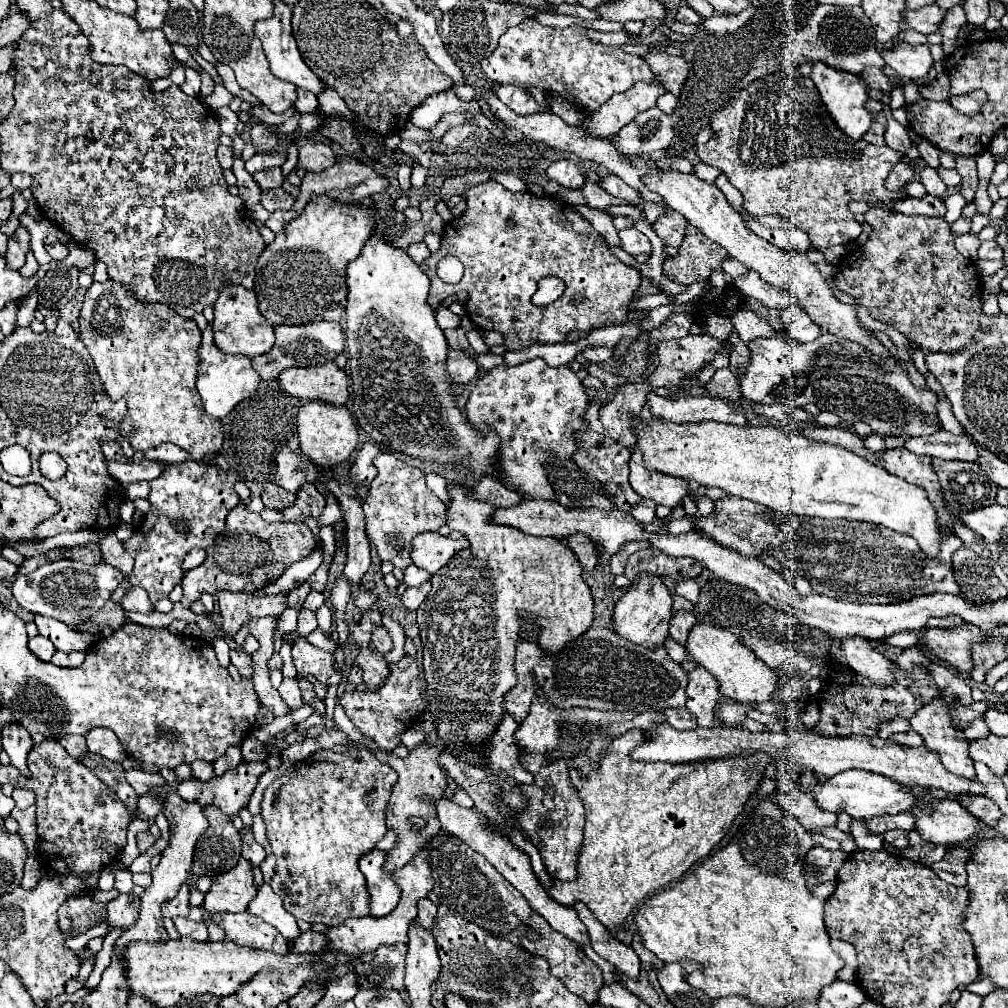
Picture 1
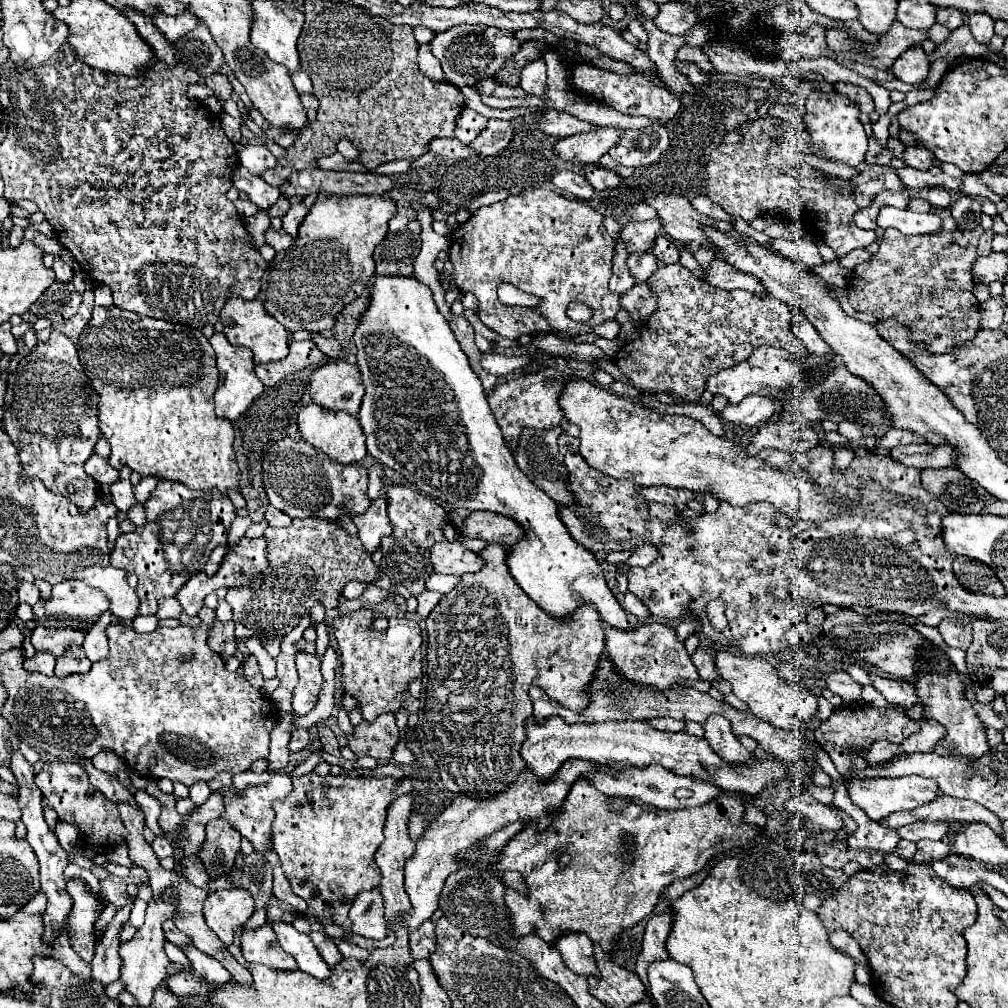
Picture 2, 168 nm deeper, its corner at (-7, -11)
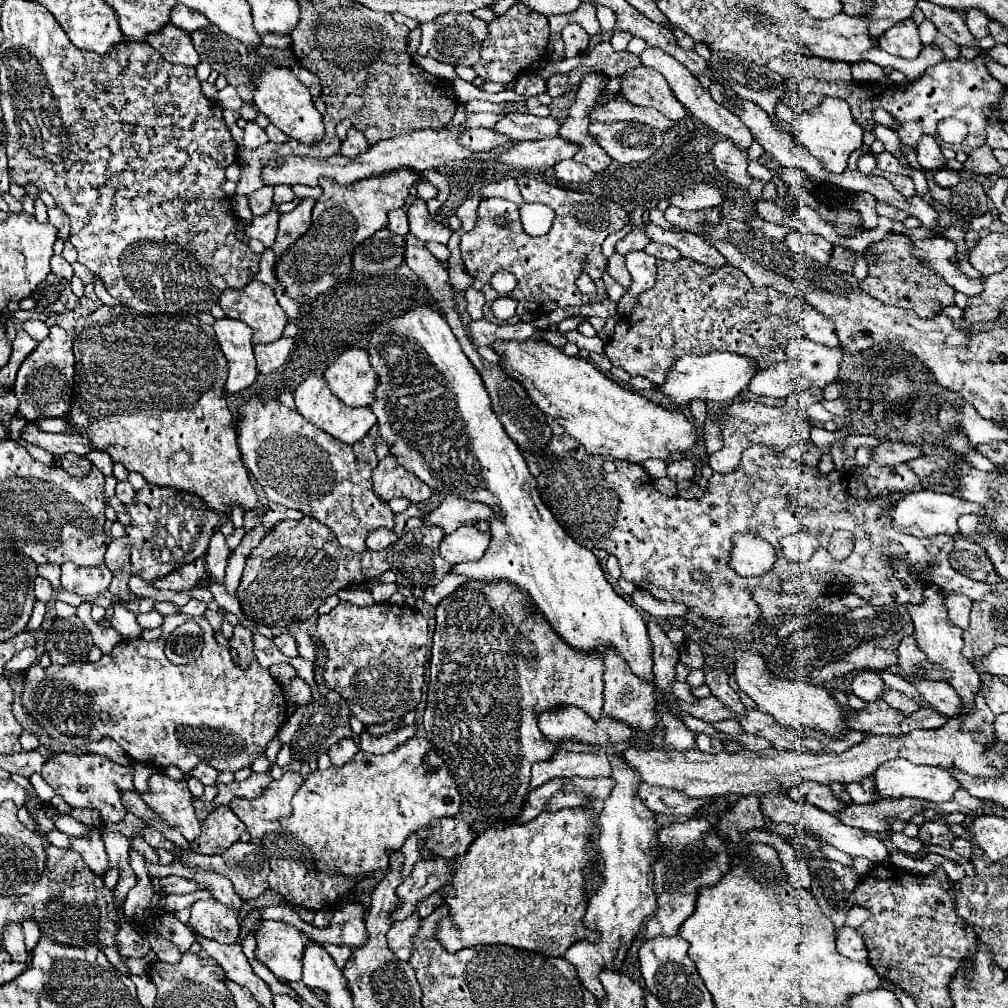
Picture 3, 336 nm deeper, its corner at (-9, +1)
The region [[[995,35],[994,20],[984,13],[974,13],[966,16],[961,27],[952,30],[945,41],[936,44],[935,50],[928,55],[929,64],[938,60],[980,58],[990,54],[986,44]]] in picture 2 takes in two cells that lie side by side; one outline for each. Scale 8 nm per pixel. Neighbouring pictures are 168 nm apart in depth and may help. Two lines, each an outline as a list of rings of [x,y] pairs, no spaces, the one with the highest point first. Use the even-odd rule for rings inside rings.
[[[974,13],[966,16],[966,25],[979,45],[989,44],[995,35],[994,20],[984,13]]]
[[[964,22],[961,27],[952,30],[945,41],[936,44],[933,53],[928,55],[928,62],[931,65],[945,58],[959,60],[966,57],[985,57],[987,54],[990,54],[987,45],[979,45]]]

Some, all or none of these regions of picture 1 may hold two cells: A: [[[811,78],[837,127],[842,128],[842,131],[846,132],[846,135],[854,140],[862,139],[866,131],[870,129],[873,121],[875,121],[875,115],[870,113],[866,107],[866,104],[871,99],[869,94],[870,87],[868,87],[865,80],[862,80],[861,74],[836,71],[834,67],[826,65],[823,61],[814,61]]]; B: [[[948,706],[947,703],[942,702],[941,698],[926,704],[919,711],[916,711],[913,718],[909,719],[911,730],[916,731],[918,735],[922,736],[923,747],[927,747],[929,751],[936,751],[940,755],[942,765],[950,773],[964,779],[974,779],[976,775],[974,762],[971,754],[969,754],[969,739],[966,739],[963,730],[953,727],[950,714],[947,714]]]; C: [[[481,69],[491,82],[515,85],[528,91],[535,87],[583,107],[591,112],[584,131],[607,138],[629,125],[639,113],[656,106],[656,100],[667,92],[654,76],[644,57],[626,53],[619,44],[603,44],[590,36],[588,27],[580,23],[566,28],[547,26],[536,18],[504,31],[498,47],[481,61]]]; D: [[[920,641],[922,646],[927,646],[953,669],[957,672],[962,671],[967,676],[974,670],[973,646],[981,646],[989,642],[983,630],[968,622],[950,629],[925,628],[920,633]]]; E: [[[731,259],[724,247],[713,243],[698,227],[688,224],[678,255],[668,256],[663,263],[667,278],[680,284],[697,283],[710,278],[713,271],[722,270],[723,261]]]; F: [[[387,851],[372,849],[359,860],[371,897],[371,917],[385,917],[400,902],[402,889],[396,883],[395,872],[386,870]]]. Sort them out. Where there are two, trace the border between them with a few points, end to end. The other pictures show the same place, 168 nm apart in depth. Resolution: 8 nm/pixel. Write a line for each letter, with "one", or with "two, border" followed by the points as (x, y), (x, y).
A: one
B: one
C: two, border (655, 76), (649, 80), (637, 81), (630, 88), (614, 93), (596, 110), (591, 112)
D: one
E: one
F: one

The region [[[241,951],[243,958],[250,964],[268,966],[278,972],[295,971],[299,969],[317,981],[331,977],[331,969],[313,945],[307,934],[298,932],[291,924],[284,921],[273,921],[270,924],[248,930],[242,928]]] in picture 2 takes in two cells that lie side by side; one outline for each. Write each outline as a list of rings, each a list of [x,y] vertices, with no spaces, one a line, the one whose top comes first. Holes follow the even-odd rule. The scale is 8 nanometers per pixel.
[[[273,921],[269,925],[277,934],[279,945],[293,956],[301,973],[316,978],[317,981],[324,981],[331,977],[331,969],[307,934],[298,932],[294,926],[284,921]]]
[[[269,924],[248,930],[242,928],[241,951],[250,964],[268,966],[278,972],[295,971],[297,962],[279,945],[277,934]]]

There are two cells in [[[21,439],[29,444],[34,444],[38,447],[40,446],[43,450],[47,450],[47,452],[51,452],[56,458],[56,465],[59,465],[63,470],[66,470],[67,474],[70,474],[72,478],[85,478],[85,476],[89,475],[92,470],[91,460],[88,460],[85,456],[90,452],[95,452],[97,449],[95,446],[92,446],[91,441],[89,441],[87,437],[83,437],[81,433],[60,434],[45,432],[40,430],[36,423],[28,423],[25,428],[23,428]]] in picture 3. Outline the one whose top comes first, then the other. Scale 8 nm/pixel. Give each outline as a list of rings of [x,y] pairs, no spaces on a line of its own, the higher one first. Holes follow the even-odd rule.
[[[36,423],[26,424],[21,434],[21,439],[29,444],[40,446],[43,450],[51,452],[54,457],[63,454],[75,453],[79,456],[87,456],[90,452],[97,449],[92,446],[91,441],[87,437],[79,434],[60,434],[51,433],[40,430]]]
[[[75,453],[63,454],[55,458],[56,465],[66,470],[67,474],[70,474],[72,478],[85,478],[92,470],[91,460]]]

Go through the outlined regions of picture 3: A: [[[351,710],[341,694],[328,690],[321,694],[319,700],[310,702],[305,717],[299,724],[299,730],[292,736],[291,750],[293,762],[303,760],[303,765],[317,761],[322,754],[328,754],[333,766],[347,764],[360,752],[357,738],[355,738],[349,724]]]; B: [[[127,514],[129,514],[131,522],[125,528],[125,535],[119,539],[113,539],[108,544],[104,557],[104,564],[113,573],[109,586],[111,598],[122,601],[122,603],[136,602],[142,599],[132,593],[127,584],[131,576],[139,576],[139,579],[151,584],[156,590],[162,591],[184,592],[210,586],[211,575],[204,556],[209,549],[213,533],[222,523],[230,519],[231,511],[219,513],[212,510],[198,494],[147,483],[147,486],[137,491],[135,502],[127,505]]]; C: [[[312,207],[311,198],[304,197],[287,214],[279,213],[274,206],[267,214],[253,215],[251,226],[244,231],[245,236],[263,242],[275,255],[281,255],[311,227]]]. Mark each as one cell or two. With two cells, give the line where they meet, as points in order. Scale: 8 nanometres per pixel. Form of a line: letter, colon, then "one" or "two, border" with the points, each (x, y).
A: two, border (354, 737), (342, 737), (327, 753)
B: two, border (203, 557), (198, 557), (181, 565), (151, 584)
C: two, border (281, 214), (278, 219), (277, 231), (272, 246)

